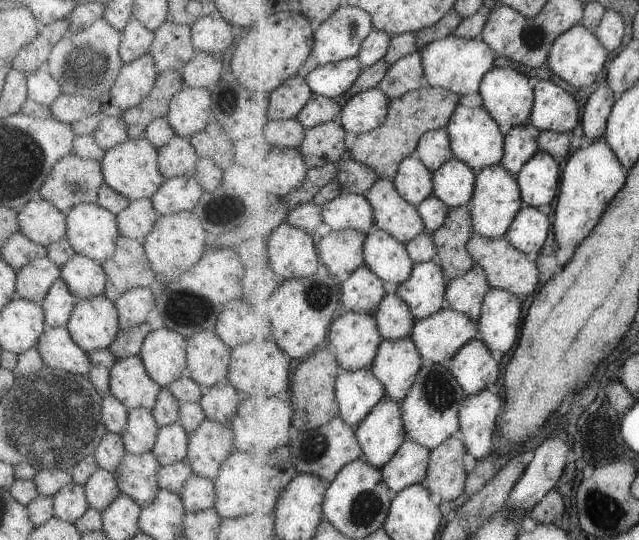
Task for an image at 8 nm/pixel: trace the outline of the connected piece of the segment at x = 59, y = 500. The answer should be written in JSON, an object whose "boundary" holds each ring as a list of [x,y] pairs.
{"boundary":[[[72,482],[62,486],[51,499],[53,516],[67,523],[73,523],[87,507],[83,488]]]}

